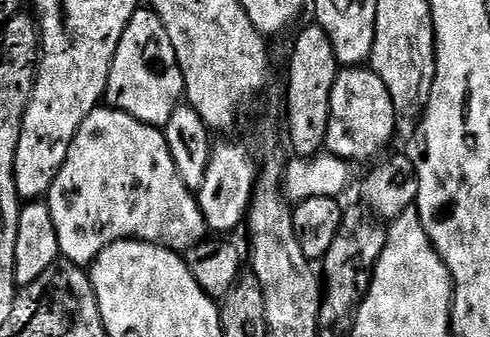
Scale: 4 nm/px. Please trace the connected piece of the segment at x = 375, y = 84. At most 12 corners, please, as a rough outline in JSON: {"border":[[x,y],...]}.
{"border":[[368,66],[337,71],[326,148],[355,162],[392,140],[398,117]]}

